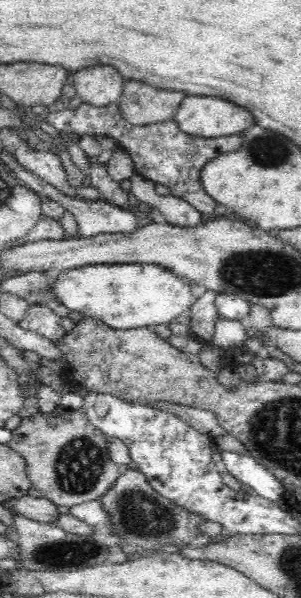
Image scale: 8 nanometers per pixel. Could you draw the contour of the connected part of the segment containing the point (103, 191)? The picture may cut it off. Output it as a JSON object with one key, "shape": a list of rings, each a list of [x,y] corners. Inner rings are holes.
{"shape":[[[93,165],[90,167],[88,175],[89,179],[91,179],[91,187],[98,191],[97,199],[99,201],[121,207],[127,205],[127,197],[130,191],[123,190],[119,186],[120,182],[111,176],[108,165]]]}

